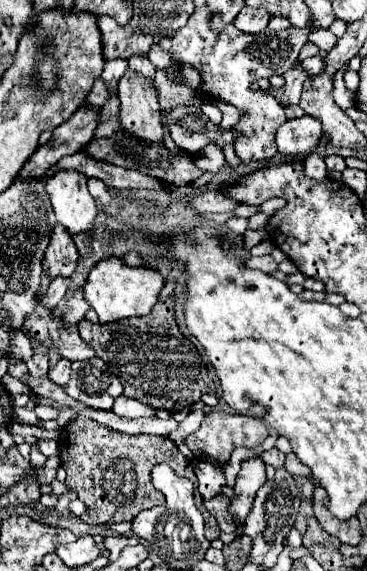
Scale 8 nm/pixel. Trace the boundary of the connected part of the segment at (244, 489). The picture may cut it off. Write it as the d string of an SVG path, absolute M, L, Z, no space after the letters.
M259 455L249 457L241 463L241 471L239 471L237 483L235 483L235 497L231 499L231 507L229 507L231 513L235 515L237 535L243 533L243 521L245 521L247 513L251 511L253 497L265 481L267 481L265 479L265 465Z

